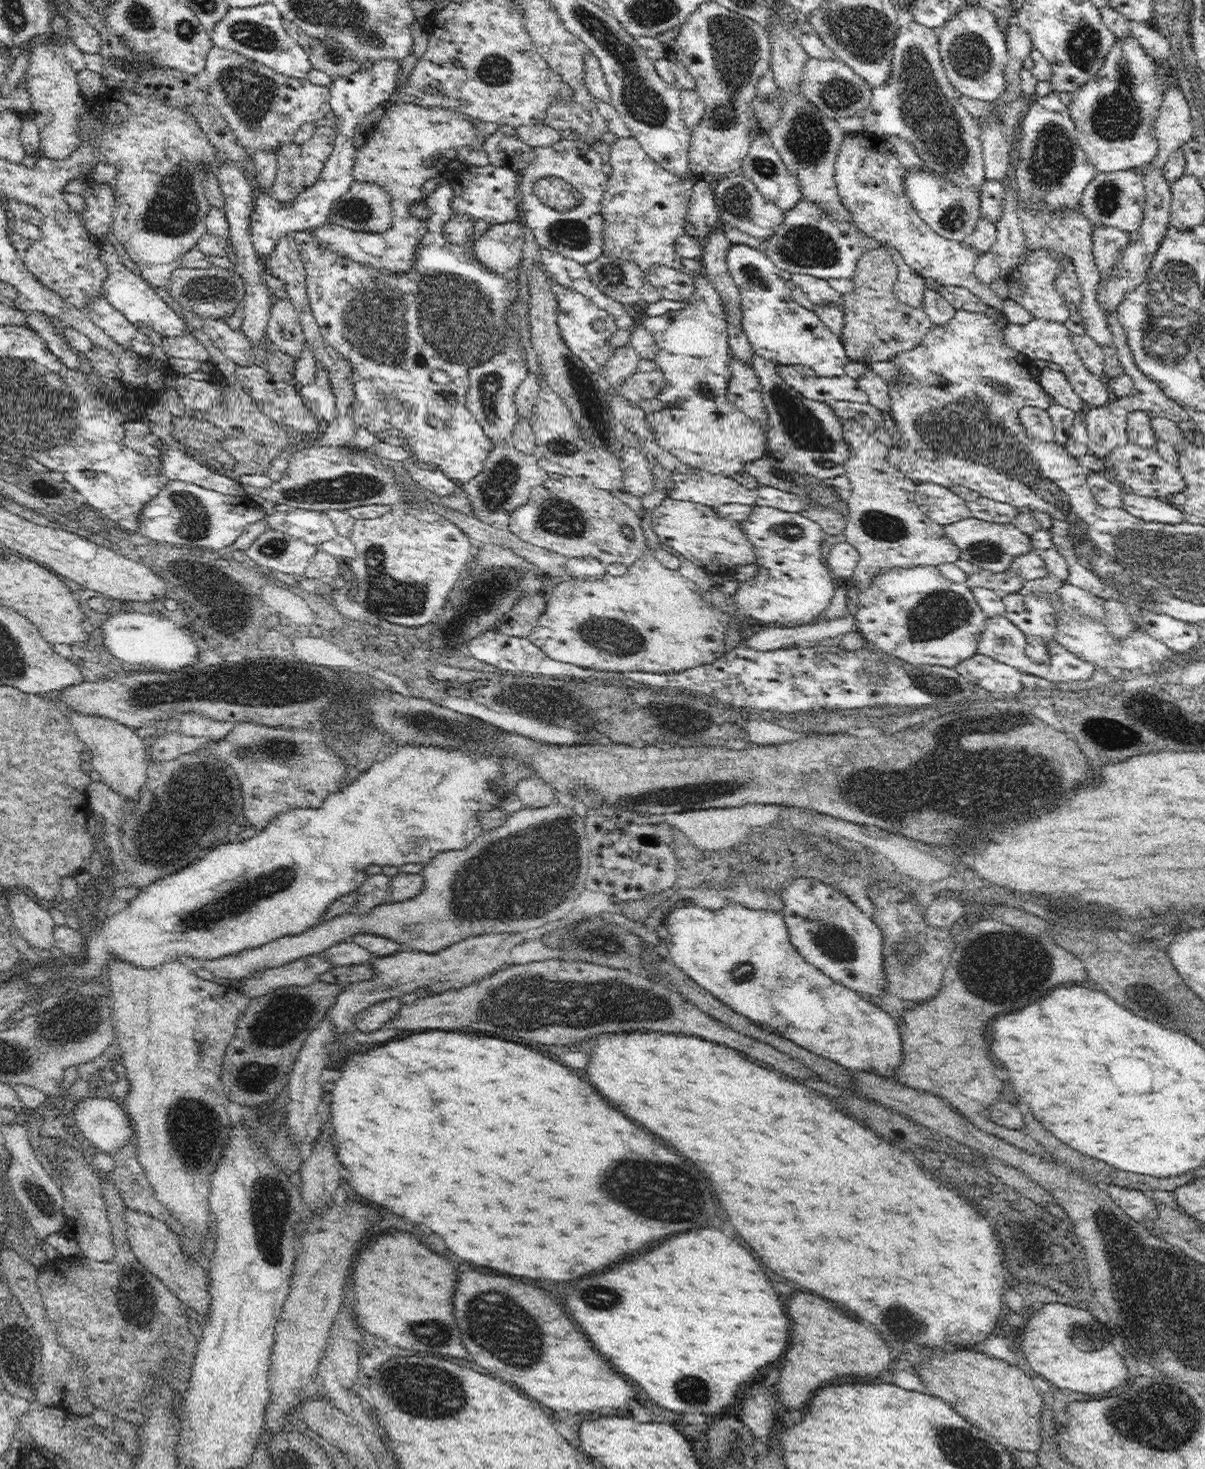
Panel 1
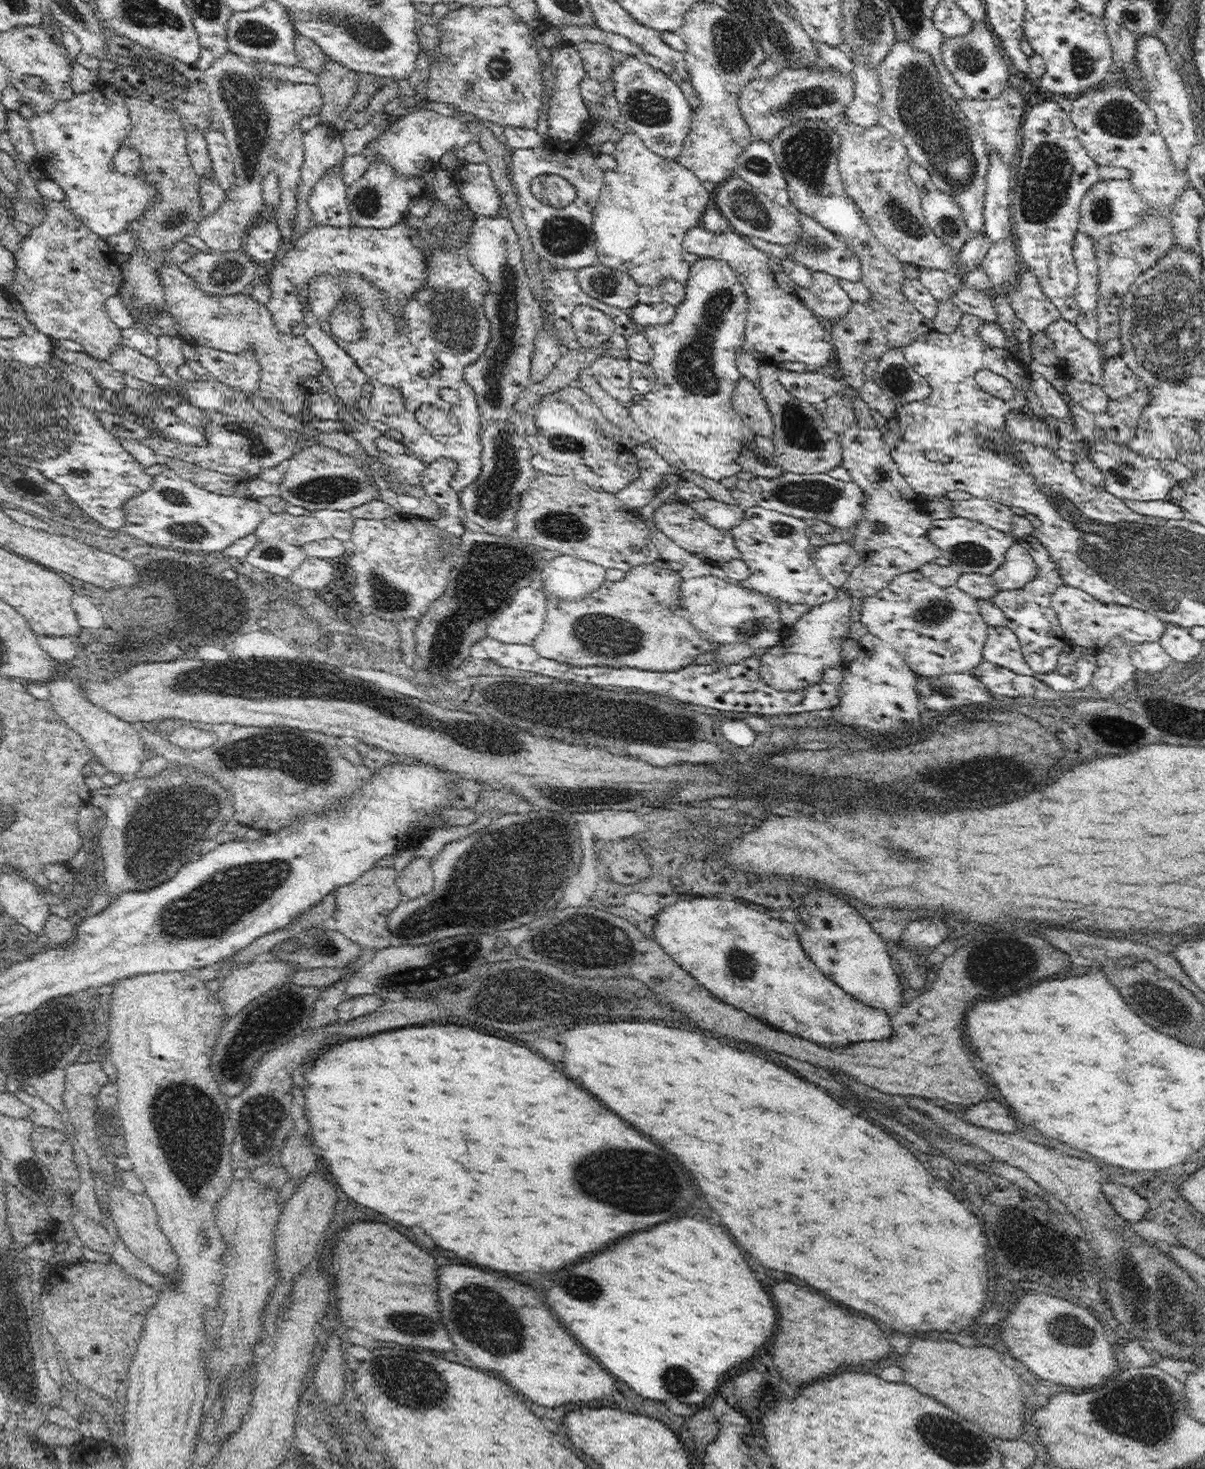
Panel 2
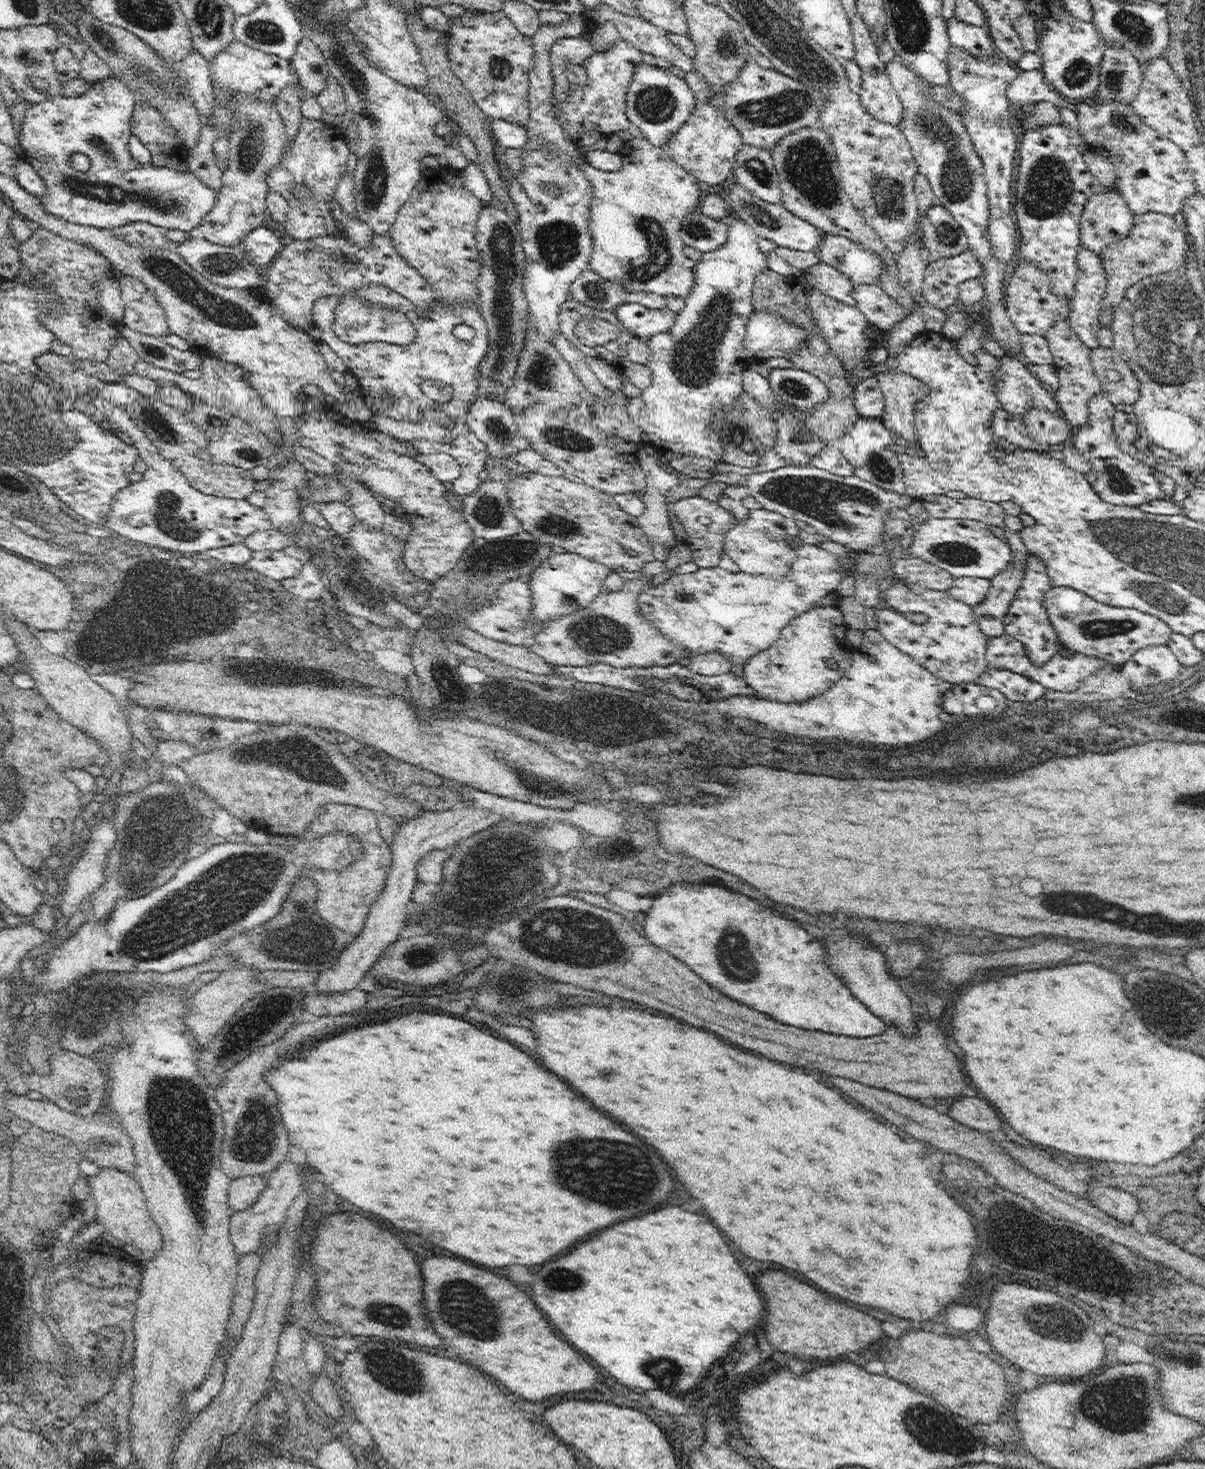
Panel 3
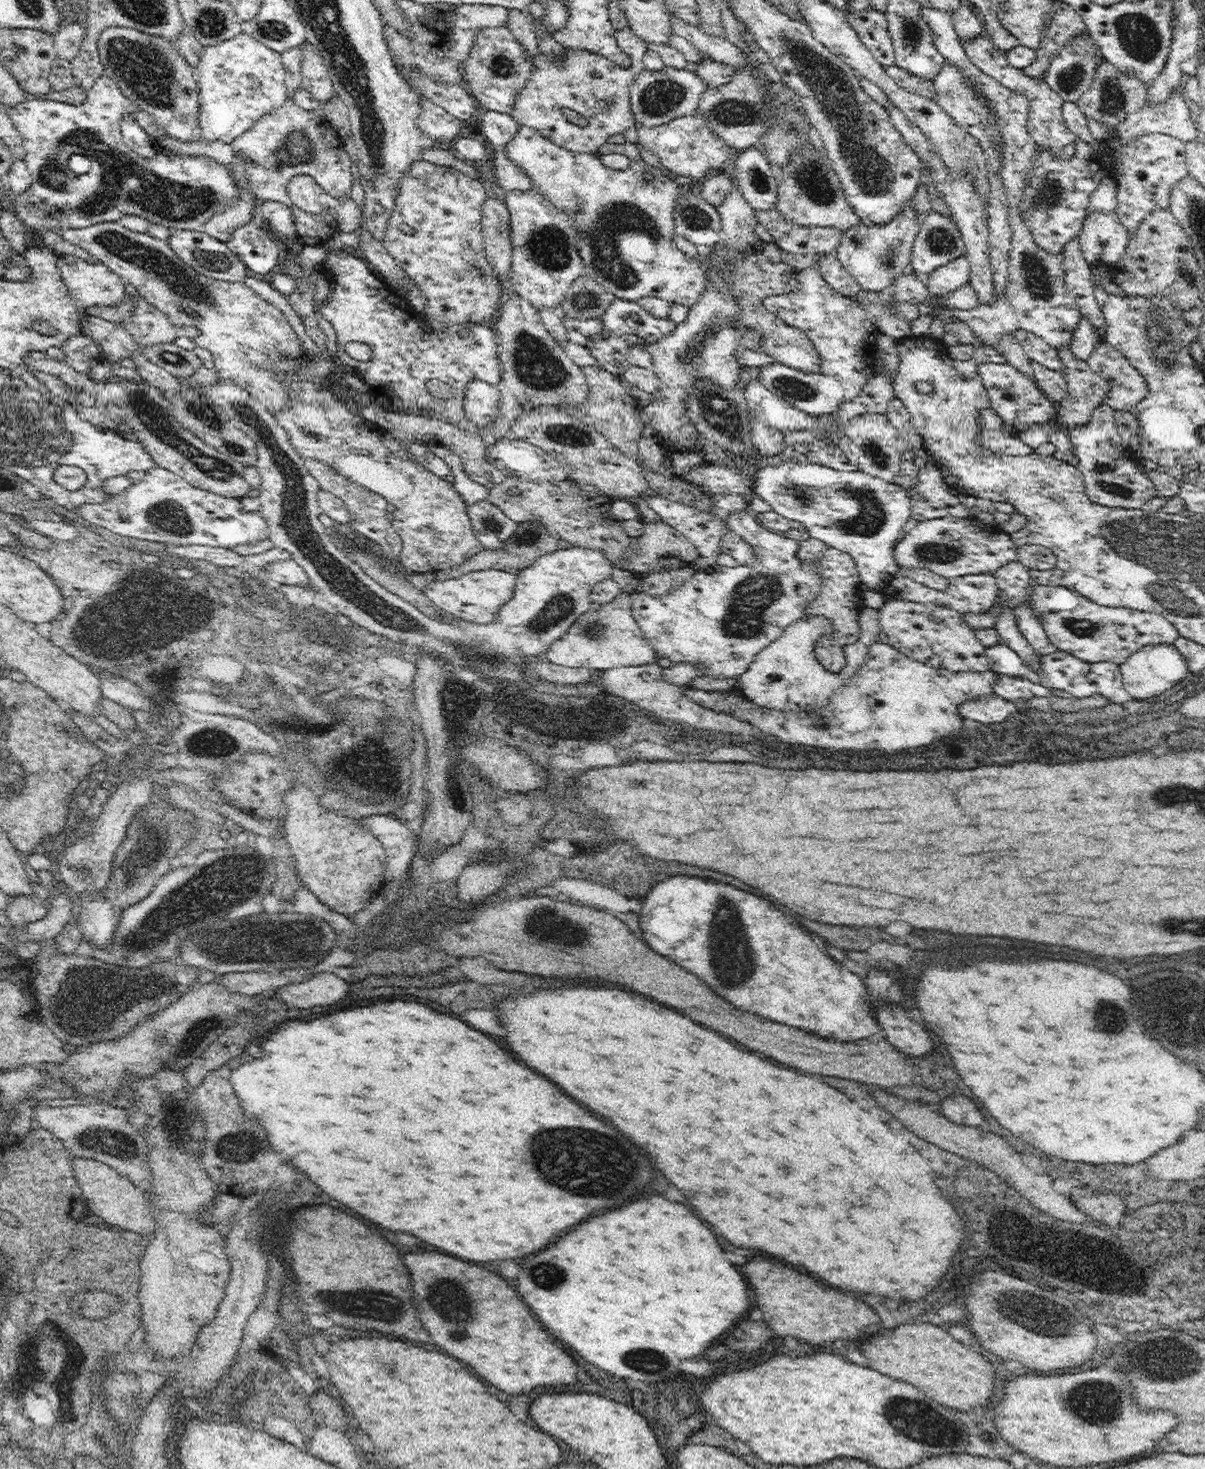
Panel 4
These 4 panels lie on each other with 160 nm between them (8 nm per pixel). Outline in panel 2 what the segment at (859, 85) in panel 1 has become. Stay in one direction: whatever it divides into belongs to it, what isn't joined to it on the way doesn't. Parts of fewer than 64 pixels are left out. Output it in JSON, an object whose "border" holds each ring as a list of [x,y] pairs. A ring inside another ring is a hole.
{"border":[[[819,63],[814,65],[803,65],[802,67],[785,67],[781,73],[778,73],[772,80],[764,81],[762,79],[754,79],[742,91],[740,97],[740,110],[746,123],[752,130],[754,139],[769,142],[773,140],[778,132],[789,127],[792,122],[799,119],[821,119],[834,123],[845,114],[845,110],[849,108],[849,104],[856,98],[857,82],[854,72],[842,72],[836,70],[829,65]]]}

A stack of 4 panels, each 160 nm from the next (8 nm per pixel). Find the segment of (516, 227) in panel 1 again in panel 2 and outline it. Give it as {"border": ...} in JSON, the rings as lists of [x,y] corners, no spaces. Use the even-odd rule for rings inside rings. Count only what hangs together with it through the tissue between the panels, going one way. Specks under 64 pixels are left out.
{"border":[[[507,215],[477,217],[468,235],[466,249],[474,269],[490,280],[493,289],[485,298],[491,339],[484,354],[476,362],[465,366],[464,380],[474,393],[474,403],[483,420],[504,422],[512,416],[517,396],[531,385],[531,356],[538,333],[530,316],[535,305],[534,297],[523,266],[519,233]]]}

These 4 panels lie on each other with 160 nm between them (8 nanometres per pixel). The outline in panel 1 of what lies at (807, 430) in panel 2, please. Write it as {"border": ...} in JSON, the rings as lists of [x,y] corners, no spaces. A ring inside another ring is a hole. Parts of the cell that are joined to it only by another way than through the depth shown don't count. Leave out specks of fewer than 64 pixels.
{"border":[[[753,348],[750,363],[758,373],[763,402],[767,408],[767,456],[799,473],[815,475],[824,480],[844,475],[845,464],[852,456],[852,451],[851,446],[844,441],[844,420],[836,415],[833,403],[808,398],[794,390],[777,372],[777,364]]]}

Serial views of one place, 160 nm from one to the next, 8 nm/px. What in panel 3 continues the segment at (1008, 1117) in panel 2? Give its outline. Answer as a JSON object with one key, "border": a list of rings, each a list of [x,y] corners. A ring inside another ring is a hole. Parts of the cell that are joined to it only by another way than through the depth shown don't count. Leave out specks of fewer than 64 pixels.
{"border":[[[964,1098],[952,1106],[951,1115],[964,1126],[974,1130],[986,1130],[988,1133],[1002,1132],[1002,1120],[994,1106],[980,1098]]]}

